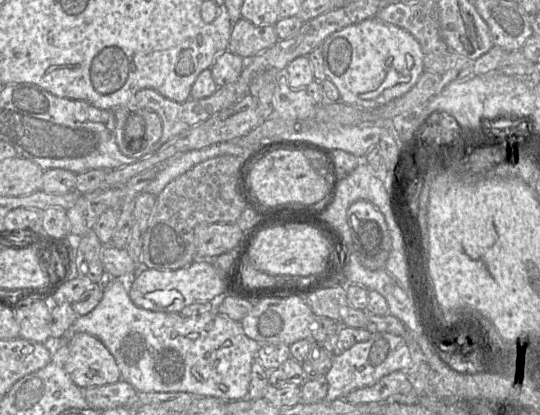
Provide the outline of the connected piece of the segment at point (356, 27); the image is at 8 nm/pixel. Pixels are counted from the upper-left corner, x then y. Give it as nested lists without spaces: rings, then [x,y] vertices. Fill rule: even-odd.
[[[378,17],[349,25],[322,44],[327,78],[337,87],[340,100],[359,107],[378,107],[407,93],[424,72],[419,41],[407,30]]]

